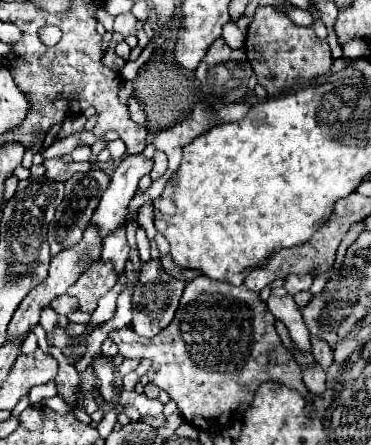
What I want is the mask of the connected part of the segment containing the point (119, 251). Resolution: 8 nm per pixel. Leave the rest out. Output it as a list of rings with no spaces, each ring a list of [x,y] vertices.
[[[120,224],[114,232],[104,236],[104,248],[102,248],[102,260],[110,260],[116,266],[116,272],[120,274],[128,260],[128,242],[126,242],[126,224]]]

